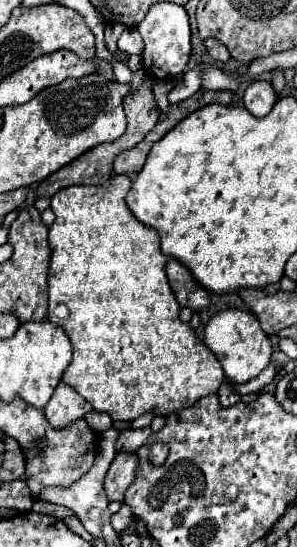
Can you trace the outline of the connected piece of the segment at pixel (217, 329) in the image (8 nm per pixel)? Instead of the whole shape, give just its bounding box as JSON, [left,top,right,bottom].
[204,309,272,383]

